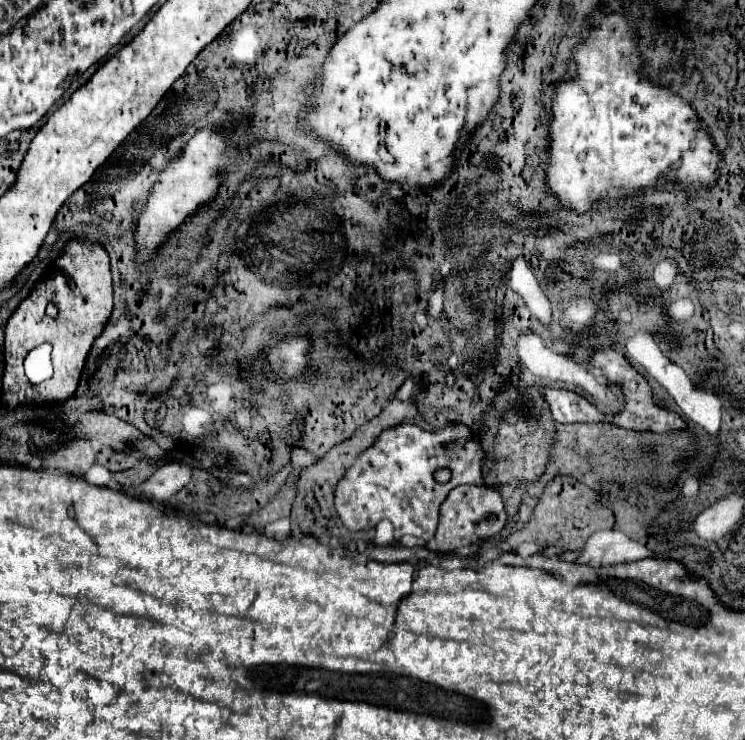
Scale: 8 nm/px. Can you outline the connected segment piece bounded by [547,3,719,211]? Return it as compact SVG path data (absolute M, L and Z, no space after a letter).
M619 3L615 5L615 11L617 13L601 19L599 27L573 47L579 77L575 81L561 81L553 99L553 123L549 127L551 161L547 169L549 187L555 189L555 195L565 207L575 207L579 211L585 211L593 199L613 201L629 197L637 191L637 187L655 183L655 177L661 173L687 189L695 189L699 185L711 187L717 179L715 169L719 155L715 153L713 141L693 119L689 103L665 87L651 85L637 73L639 55L629 31L633 17L619 15Z

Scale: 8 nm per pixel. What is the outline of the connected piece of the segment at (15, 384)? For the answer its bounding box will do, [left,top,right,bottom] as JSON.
[3,237,113,407]

